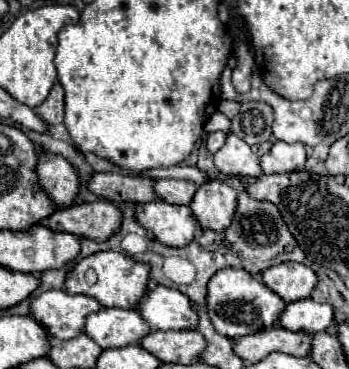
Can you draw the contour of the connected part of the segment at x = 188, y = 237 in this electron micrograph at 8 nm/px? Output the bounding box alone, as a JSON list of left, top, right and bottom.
[137,202,197,248]

